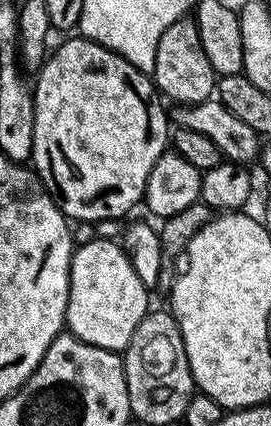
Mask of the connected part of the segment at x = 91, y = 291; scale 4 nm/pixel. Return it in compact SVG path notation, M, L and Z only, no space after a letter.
M96 237L89 238L88 243L83 243L74 248L71 256L71 272L69 273L69 301L67 302L67 318L65 320L65 327L70 334L76 335L81 341L85 341L89 345L97 345L101 349L109 349L116 353L126 352L129 341L133 337L133 333L137 329L137 325L141 325L141 321L149 310L147 304L147 295L149 295L149 288L141 281L141 277L137 277L137 269L133 269L131 258L127 256L126 251L115 239L98 239Z

